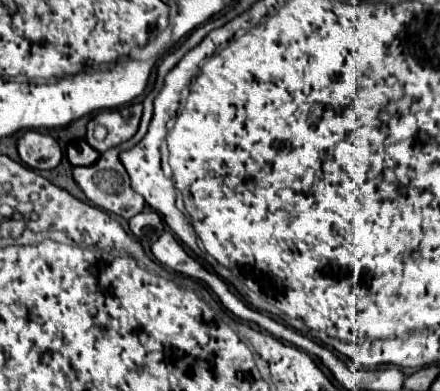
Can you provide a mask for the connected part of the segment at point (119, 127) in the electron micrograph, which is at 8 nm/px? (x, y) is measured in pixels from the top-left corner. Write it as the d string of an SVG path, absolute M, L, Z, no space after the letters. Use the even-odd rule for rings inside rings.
M133 103L115 111L101 111L97 113L89 123L87 123L87 143L97 149L99 153L107 151L109 147L115 147L123 141L127 141L129 137L135 135L137 127L139 127L139 119L141 119L141 105ZM101 123L107 127L107 137L103 141L97 141L93 137L93 127Z

